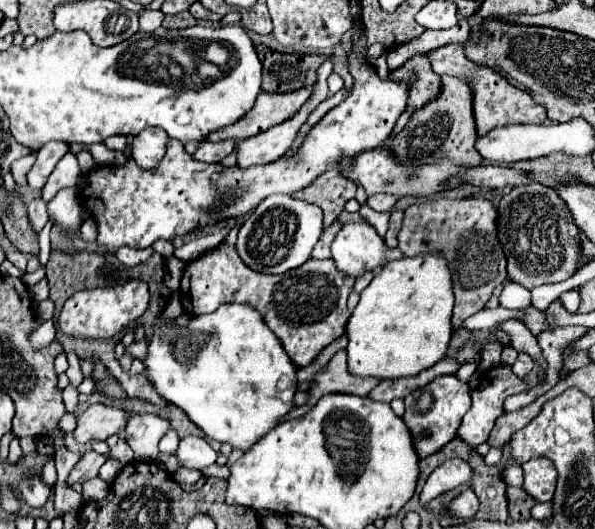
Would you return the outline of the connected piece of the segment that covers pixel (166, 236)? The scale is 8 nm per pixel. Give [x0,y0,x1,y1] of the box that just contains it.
[80,30,408,254]

